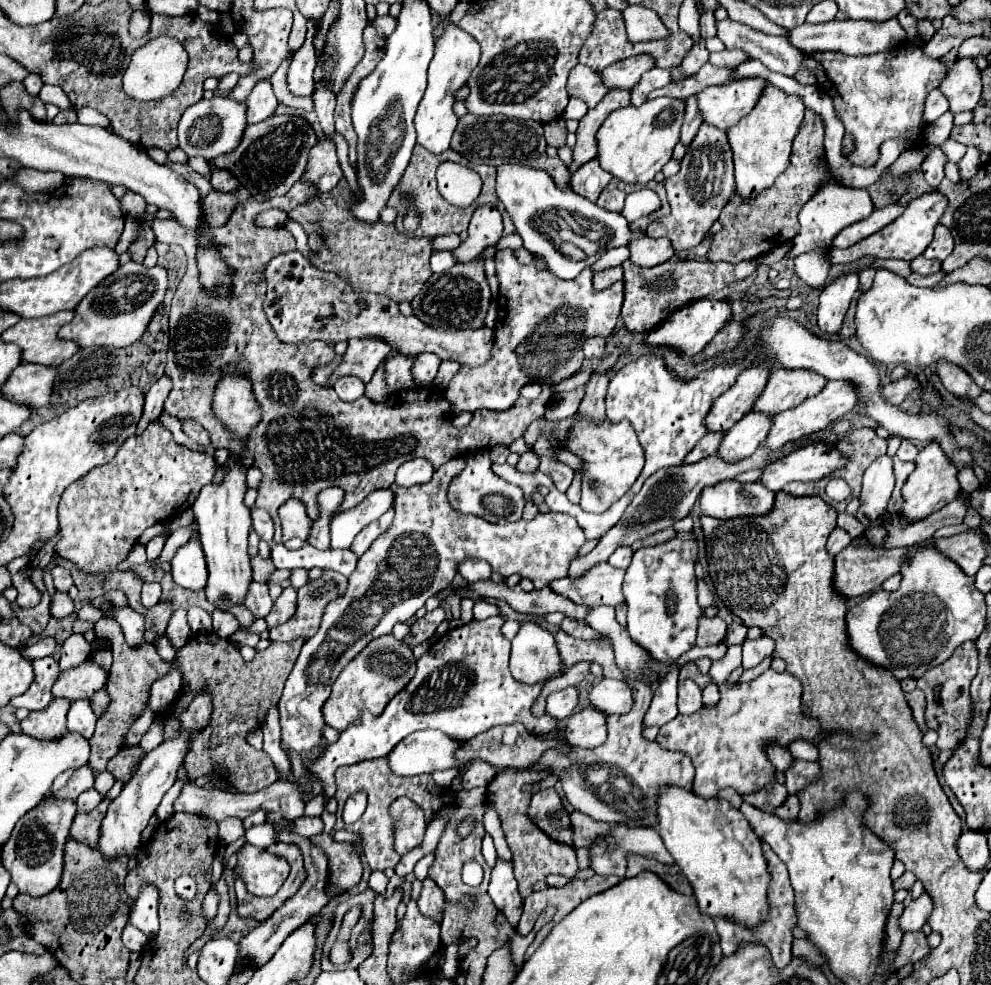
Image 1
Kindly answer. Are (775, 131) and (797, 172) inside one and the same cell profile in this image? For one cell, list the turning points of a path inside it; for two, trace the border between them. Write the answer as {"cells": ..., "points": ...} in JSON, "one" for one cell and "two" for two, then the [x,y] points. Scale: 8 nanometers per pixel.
{"cells":"two","points":[[735,192],[743,202],[752,202],[762,191],[768,190],[775,183],[775,180],[790,166],[792,147],[796,138]]}

